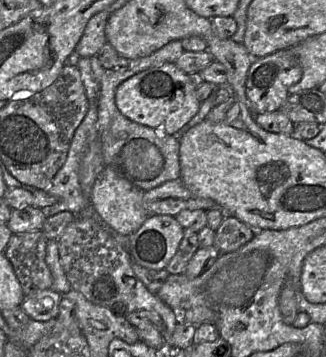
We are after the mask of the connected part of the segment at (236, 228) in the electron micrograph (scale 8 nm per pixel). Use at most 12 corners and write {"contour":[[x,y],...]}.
{"contour":[[227,216],[215,231],[213,246],[233,252],[258,231]]}

